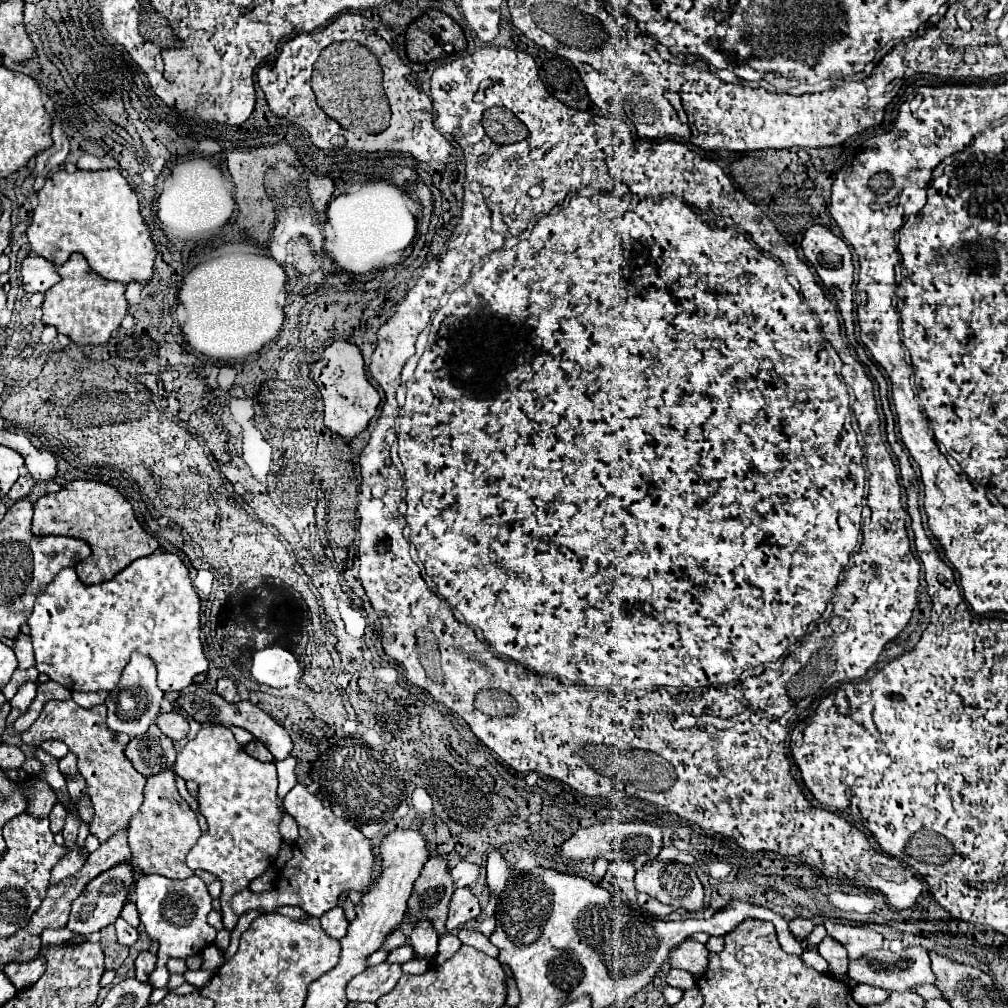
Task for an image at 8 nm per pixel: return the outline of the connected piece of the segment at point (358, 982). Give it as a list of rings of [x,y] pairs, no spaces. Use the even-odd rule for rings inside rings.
[[[378,964],[368,966],[362,974],[350,980],[346,994],[350,1002],[376,1002],[380,996],[388,994],[402,976],[400,964]]]

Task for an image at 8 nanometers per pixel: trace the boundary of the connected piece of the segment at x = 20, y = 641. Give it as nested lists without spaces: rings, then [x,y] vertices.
[[[18,634],[12,646],[16,658],[18,658],[18,668],[22,666],[34,666],[34,650],[32,650],[32,640],[26,634]]]

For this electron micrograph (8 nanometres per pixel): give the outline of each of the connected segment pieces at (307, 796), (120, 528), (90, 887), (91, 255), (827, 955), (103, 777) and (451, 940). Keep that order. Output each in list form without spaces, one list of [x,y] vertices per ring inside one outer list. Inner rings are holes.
[[[296,784],[282,800],[284,812],[290,814],[300,828],[300,836],[292,846],[294,858],[286,862],[284,870],[276,886],[270,892],[254,894],[250,890],[238,892],[234,896],[232,908],[236,914],[244,914],[248,910],[262,908],[264,912],[274,912],[278,906],[298,906],[308,916],[322,916],[324,912],[332,910],[338,902],[338,896],[344,890],[358,890],[366,892],[372,886],[372,868],[374,868],[374,854],[372,842],[348,820],[334,816],[334,812],[306,790],[306,786]]]
[[[74,480],[66,484],[60,492],[46,494],[34,504],[34,534],[60,534],[76,536],[90,544],[92,556],[76,565],[78,578],[84,584],[102,584],[112,580],[120,570],[142,556],[150,556],[158,550],[158,540],[152,538],[136,520],[130,502],[110,484]]]
[[[118,864],[118,866],[114,866],[112,870],[96,876],[90,884],[86,884],[86,888],[82,890],[82,894],[72,902],[72,912],[70,912],[68,928],[70,928],[72,932],[76,932],[76,934],[88,936],[88,934],[92,934],[92,932],[102,930],[102,928],[108,926],[108,924],[114,924],[118,916],[122,916],[130,926],[136,928],[136,926],[140,924],[136,904],[134,904],[134,902],[124,904],[130,884],[132,884],[132,874],[130,874],[128,864]],[[122,906],[124,906],[124,910],[122,910]]]
[[[60,170],[46,180],[38,192],[38,200],[40,204],[34,210],[32,224],[26,232],[32,252],[56,266],[78,252],[86,256],[88,266],[96,274],[122,284],[146,284],[152,280],[156,246],[140,216],[136,192],[118,170]]]
[[[826,936],[818,944],[818,952],[830,964],[832,974],[846,974],[846,970],[848,970],[848,954],[846,954],[846,948],[842,948],[842,944],[838,940]]]
[[[74,700],[50,702],[38,716],[38,720],[22,732],[22,740],[28,746],[40,746],[44,740],[62,740],[78,756],[78,772],[86,780],[90,800],[94,804],[94,820],[90,824],[90,834],[100,842],[108,840],[114,832],[128,826],[130,818],[142,806],[146,778],[134,770],[130,760],[124,756],[124,750],[130,742],[130,736],[122,736],[106,726],[106,706],[98,704],[94,708],[82,708]]]
[[[442,934],[440,936],[440,948],[434,956],[434,964],[440,964],[440,962],[448,960],[460,946],[462,946],[462,942],[454,934]]]

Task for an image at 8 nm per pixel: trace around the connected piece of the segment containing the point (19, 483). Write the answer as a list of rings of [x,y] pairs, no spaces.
[[[20,476],[20,478],[14,482],[14,486],[10,488],[8,496],[10,496],[14,502],[16,502],[16,500],[22,500],[22,498],[26,498],[26,496],[30,494],[32,486],[34,486],[34,482],[30,480],[30,476]]]

